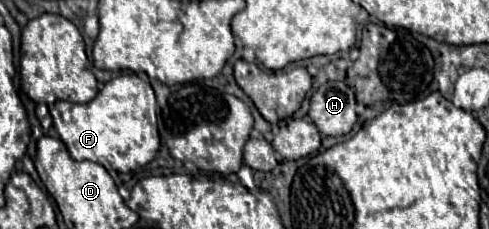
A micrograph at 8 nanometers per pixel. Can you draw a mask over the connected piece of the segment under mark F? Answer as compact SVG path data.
M123 74L109 80L91 102L73 104L59 100L49 107L49 112L53 127L69 154L75 160L89 160L105 166L120 187L123 182L118 172L131 172L149 164L159 150L155 108L157 100L151 84L135 74Z

